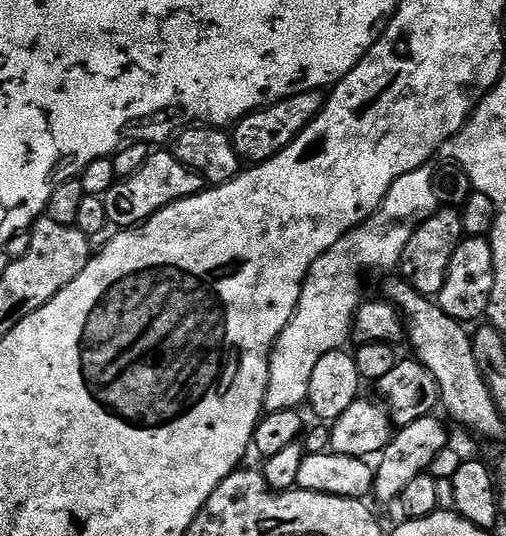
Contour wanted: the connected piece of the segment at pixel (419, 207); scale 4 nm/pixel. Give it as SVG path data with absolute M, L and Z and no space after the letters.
M432 165L420 166L407 176L399 176L391 184L383 204L365 222L348 230L337 243L307 272L301 285L299 304L283 332L277 337L273 354L269 357L269 383L265 393L265 410L283 412L306 405L311 384L311 372L319 364L321 355L340 350L350 341L353 333L353 317L361 307L361 273L364 270L389 270L400 263L407 248L407 240L423 220L437 211L437 184Z

